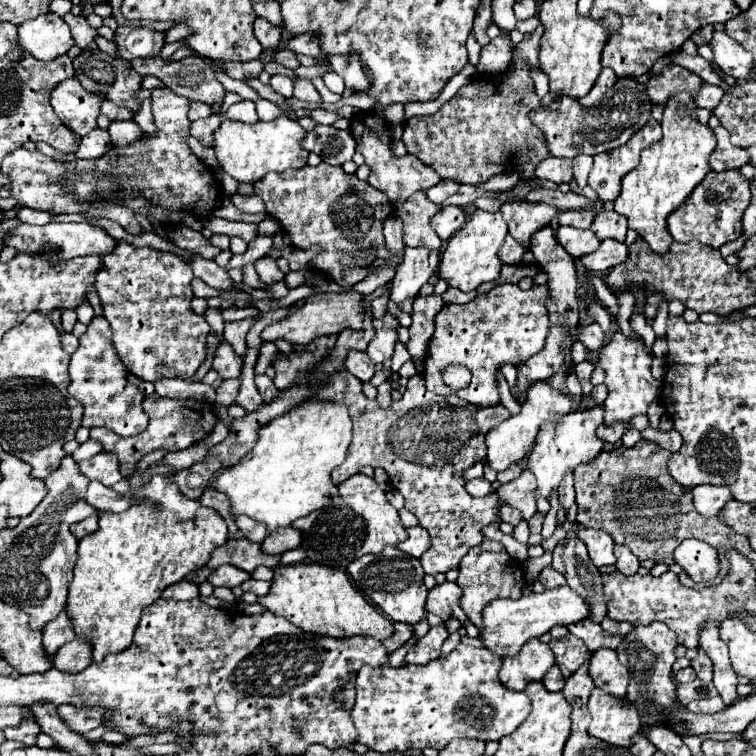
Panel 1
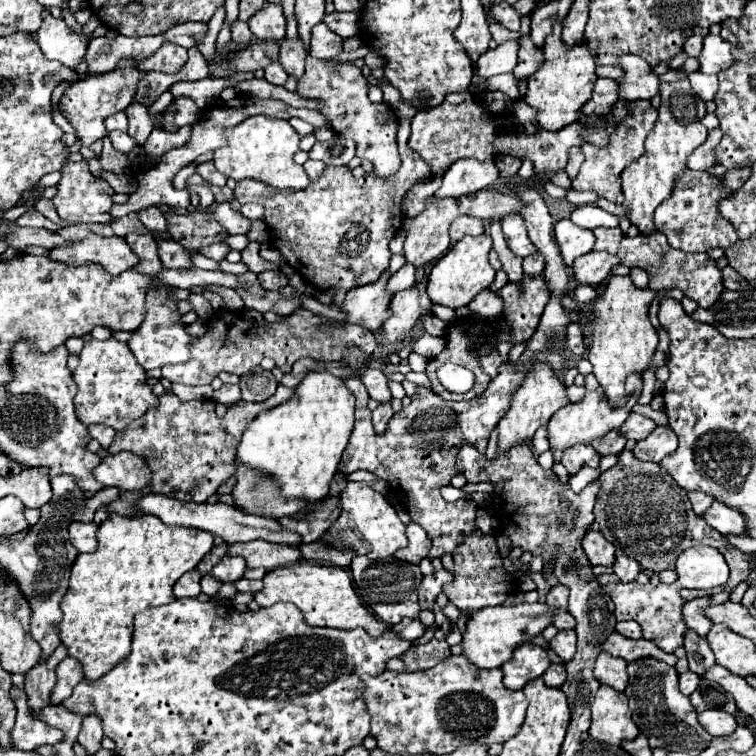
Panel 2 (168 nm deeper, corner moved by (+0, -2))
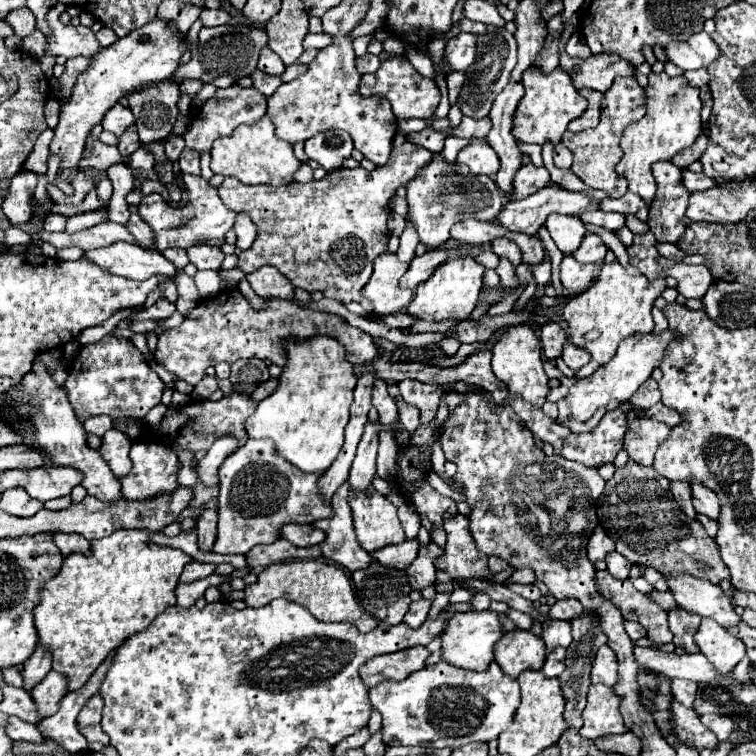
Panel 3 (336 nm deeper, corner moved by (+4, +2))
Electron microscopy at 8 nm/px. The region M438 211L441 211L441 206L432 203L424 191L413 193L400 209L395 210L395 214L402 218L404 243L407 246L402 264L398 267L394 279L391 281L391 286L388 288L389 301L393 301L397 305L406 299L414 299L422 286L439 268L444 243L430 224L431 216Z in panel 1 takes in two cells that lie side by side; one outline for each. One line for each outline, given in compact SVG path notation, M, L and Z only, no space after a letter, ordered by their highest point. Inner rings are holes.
M424 191L413 193L400 209L395 210L395 214L402 218L407 247L442 251L444 243L430 224L431 216L438 211L441 206L432 203Z
M407 247L402 264L388 288L389 301L400 305L406 299L414 299L422 286L438 270L440 259L441 251Z

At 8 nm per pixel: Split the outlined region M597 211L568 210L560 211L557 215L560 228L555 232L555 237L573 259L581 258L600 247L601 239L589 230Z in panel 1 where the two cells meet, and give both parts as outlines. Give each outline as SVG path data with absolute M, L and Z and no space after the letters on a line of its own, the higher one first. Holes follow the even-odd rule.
M575 210L560 211L559 215L557 215L558 223L560 226L570 226L571 228L579 230L589 230L597 211L598 210L593 210L591 212L579 212Z
M560 226L555 237L573 259L581 258L600 247L601 239L591 230L579 230L570 226Z

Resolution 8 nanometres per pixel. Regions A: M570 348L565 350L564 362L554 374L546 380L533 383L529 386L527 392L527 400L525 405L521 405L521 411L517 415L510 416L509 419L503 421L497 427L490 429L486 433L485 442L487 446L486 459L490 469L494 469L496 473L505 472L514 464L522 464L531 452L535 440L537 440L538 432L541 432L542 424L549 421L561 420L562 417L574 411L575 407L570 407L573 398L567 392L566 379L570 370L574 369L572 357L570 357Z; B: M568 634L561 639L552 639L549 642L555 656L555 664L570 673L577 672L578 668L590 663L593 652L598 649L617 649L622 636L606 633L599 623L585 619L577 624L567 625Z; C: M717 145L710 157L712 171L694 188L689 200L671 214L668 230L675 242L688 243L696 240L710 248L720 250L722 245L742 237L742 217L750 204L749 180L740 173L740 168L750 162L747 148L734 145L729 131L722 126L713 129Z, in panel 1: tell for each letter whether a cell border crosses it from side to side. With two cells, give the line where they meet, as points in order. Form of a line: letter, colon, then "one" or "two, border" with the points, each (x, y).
A: two, border (542, 382), (545, 382), (551, 388), (567, 393)
B: two, border (569, 633), (574, 634), (592, 652)
C: two, border (739, 169), (730, 168), (719, 172), (712, 171)

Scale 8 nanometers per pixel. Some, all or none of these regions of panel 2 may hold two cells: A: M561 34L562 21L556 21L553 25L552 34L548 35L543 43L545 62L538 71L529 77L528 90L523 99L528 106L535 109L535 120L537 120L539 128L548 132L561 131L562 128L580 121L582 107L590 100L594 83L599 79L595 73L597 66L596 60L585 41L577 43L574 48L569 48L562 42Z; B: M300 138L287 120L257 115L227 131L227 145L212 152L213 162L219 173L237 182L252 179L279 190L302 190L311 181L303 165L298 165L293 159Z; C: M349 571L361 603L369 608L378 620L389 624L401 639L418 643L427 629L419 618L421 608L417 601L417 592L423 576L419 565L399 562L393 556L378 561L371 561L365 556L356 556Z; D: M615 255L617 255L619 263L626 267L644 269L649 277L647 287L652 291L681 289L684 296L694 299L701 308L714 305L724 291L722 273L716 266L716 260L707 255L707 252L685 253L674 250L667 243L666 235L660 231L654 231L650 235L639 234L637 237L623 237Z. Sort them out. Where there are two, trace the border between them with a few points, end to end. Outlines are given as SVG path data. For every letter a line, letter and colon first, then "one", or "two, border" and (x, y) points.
A: one
B: one
C: two, border (418, 618), (406, 616), (390, 626)
D: one

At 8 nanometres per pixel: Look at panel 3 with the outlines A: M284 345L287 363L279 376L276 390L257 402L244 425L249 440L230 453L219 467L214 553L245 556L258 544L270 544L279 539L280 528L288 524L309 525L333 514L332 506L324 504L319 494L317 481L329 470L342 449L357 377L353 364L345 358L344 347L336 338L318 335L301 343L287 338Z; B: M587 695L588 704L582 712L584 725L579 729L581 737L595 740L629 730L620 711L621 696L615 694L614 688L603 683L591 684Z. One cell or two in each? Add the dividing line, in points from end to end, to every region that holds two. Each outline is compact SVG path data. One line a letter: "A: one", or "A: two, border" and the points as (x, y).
A: two, border (249, 439), (268, 438), (273, 444), (275, 451), (287, 461), (299, 469), (320, 474)
B: one

